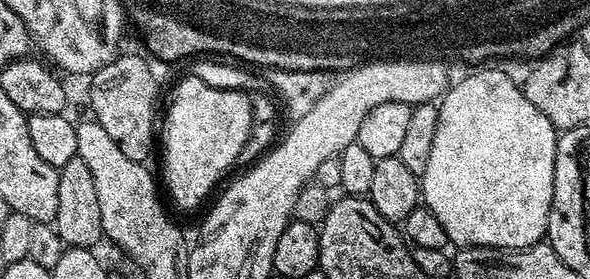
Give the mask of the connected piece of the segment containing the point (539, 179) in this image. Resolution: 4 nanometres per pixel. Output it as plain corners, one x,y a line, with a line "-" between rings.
491,66
472,72
475,72
472,76
467,76
456,84
454,81
438,101
437,134
433,134
433,147
429,150
429,166
425,166
421,177
421,200
426,208
437,214
437,222
445,226
445,234
452,245
465,248
528,248
540,243
547,235
549,210
553,202
557,130
551,125
549,118
545,118
545,114
541,114
541,110
537,110
537,106
529,102
522,87
518,83
514,84
505,73
494,72

